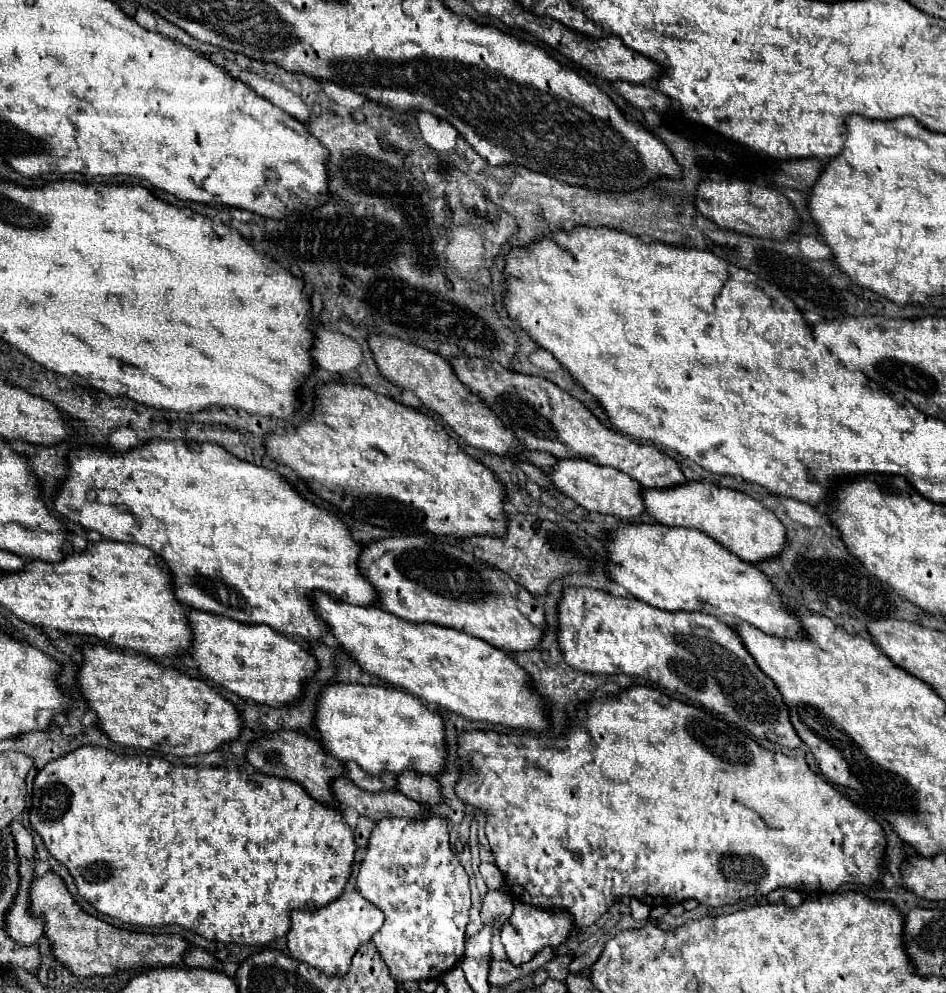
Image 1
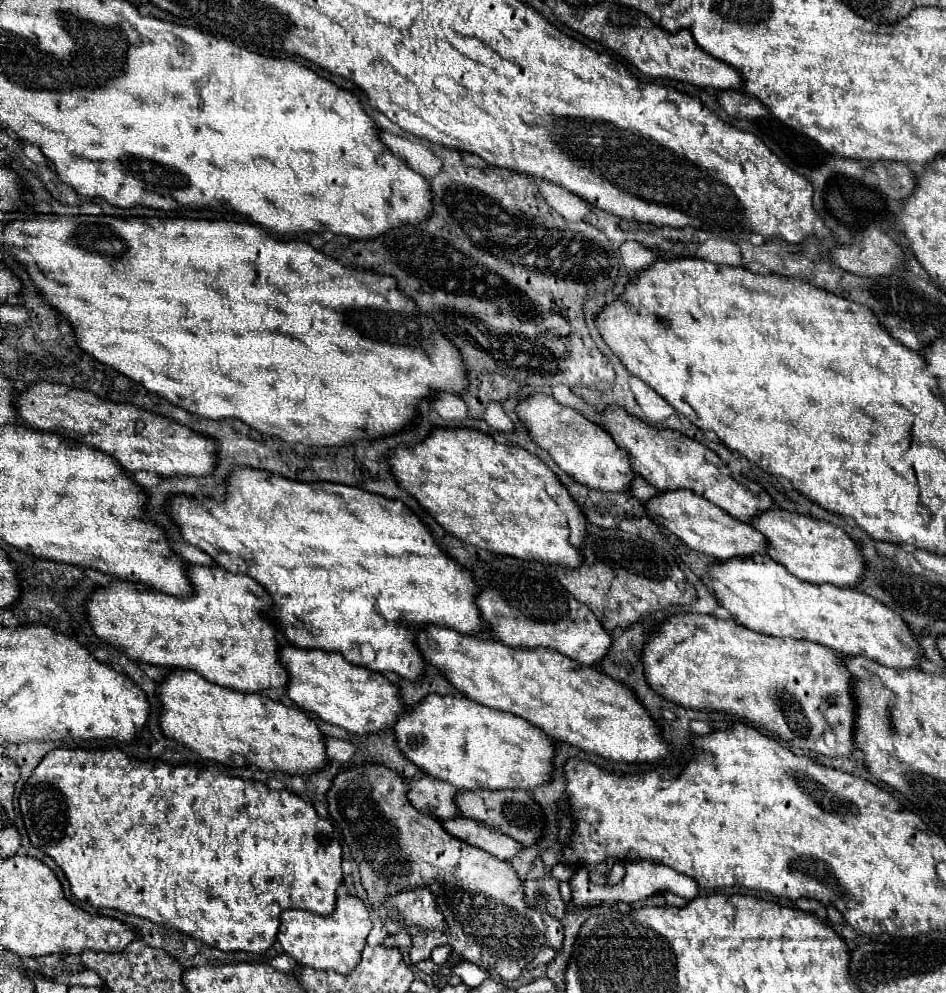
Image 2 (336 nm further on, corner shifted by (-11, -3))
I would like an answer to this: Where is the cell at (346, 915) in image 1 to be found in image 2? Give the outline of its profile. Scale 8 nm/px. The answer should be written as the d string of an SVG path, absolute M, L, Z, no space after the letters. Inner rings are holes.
M337 896L333 914L319 916L307 910L285 910L281 914L281 926L277 940L283 950L293 956L299 964L317 968L317 970L335 970L339 974L351 972L361 958L365 938L371 932L373 924L369 918L367 906L357 896Z

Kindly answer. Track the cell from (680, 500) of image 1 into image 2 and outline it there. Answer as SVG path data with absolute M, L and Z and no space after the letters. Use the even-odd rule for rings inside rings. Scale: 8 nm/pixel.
M771 508L751 522L753 528L763 532L769 540L769 556L783 564L793 576L811 584L835 584L839 588L857 588L861 576L865 574L865 558L861 548L853 538L839 526L829 522L787 512L781 508Z

